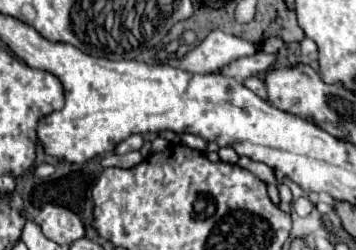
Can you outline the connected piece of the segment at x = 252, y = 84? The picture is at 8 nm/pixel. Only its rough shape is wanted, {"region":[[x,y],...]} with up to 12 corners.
{"region":[[249,77],[245,87],[255,91],[263,101],[267,101],[265,85],[259,77]]}

